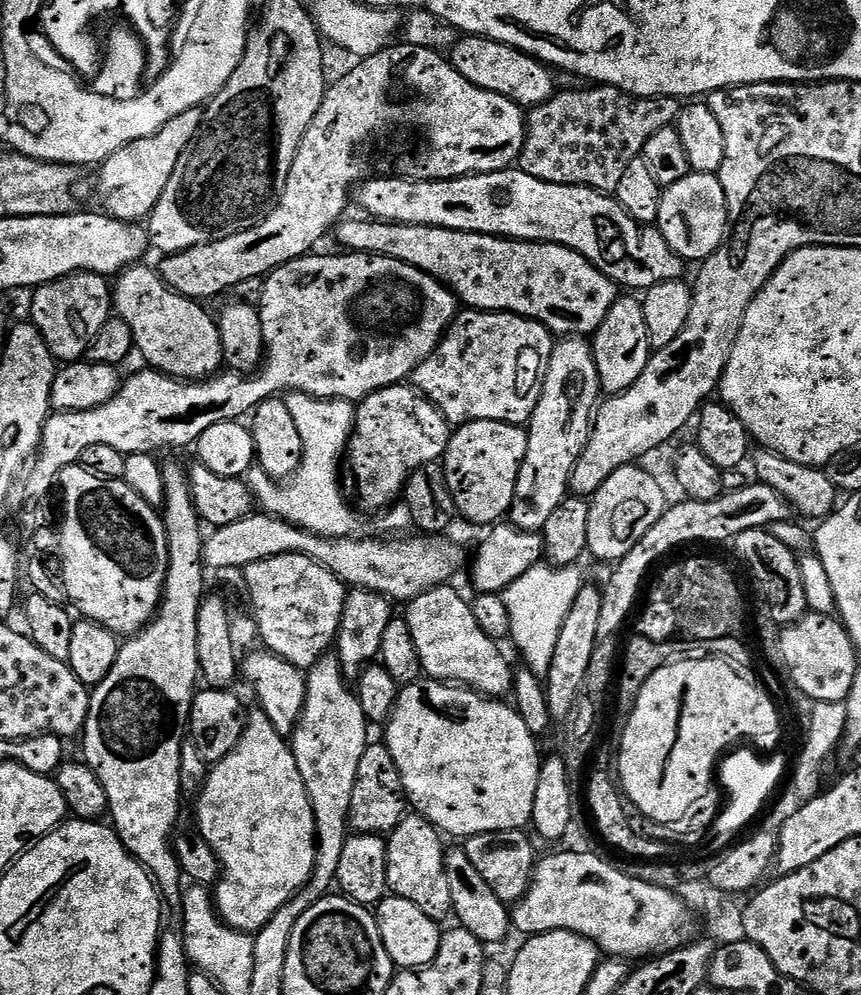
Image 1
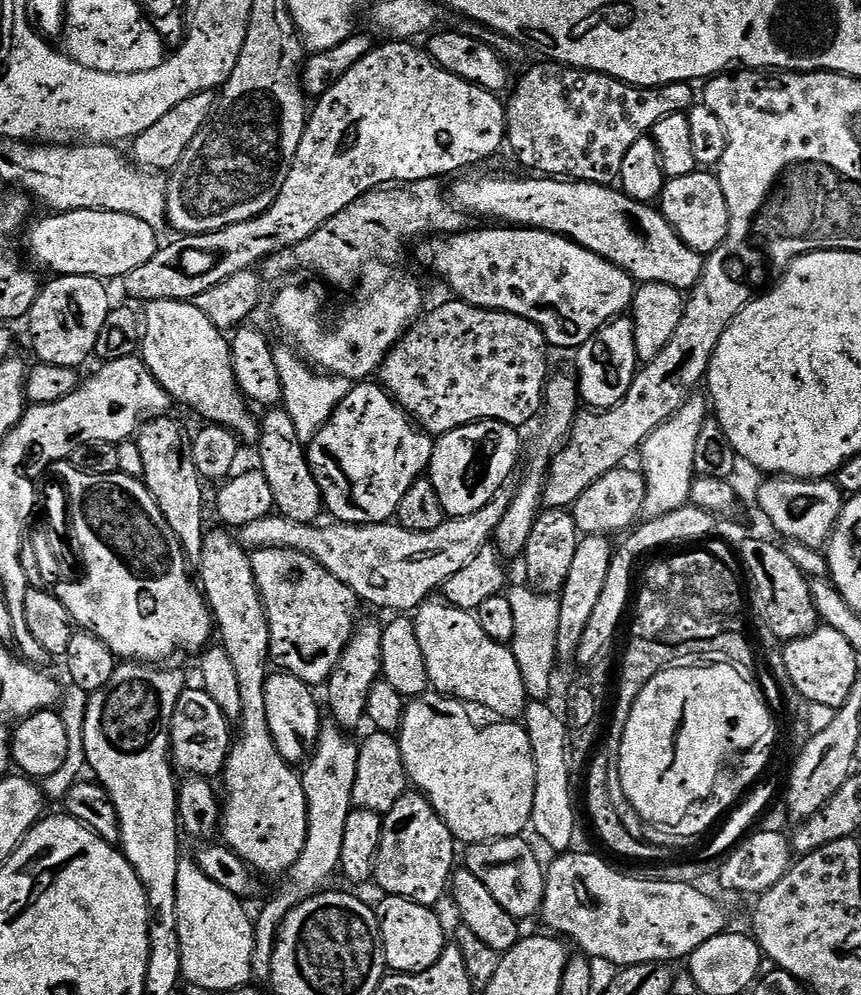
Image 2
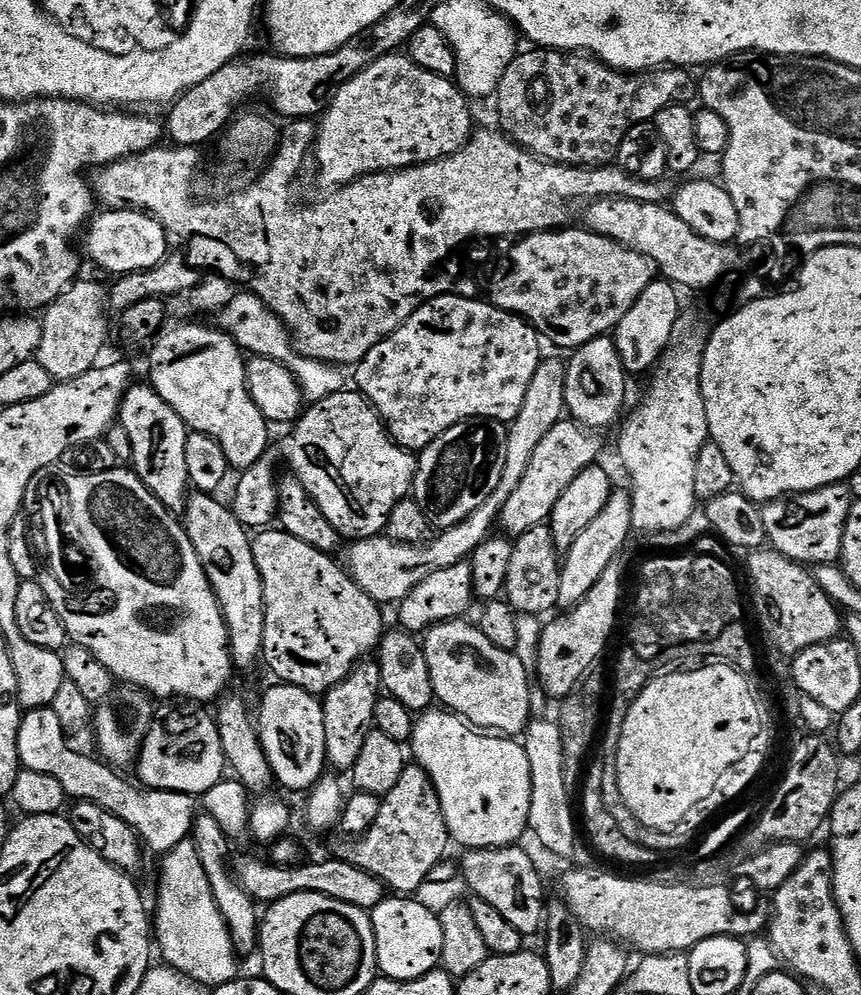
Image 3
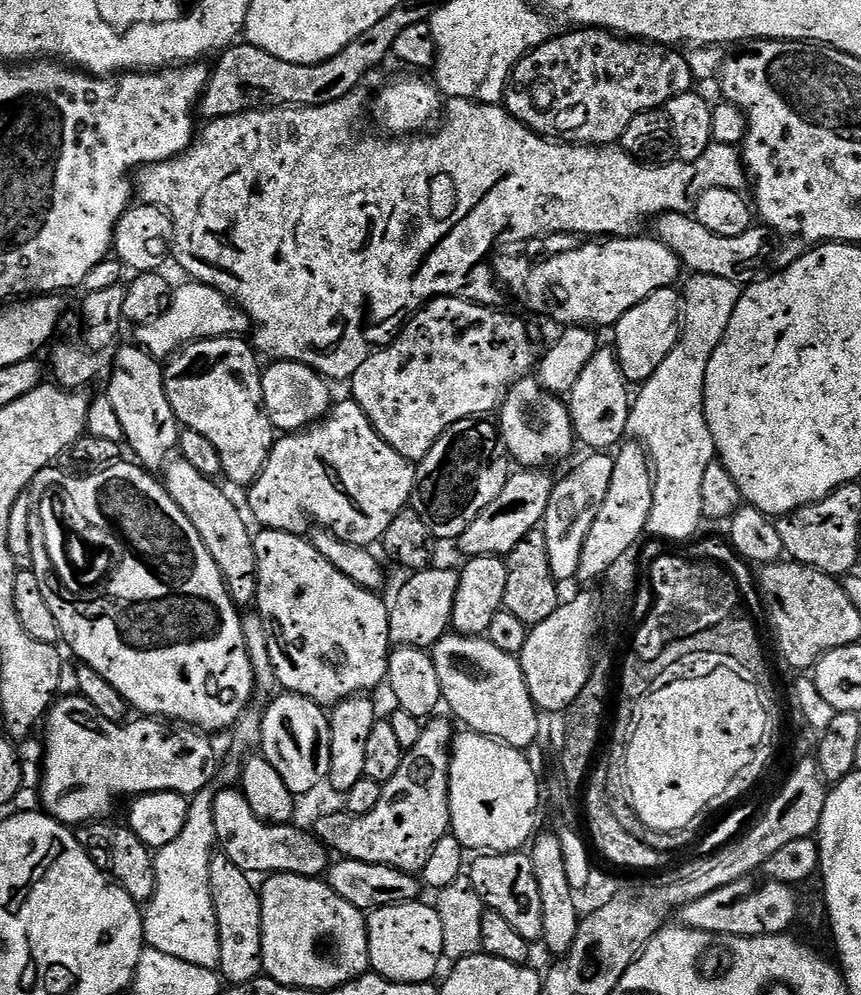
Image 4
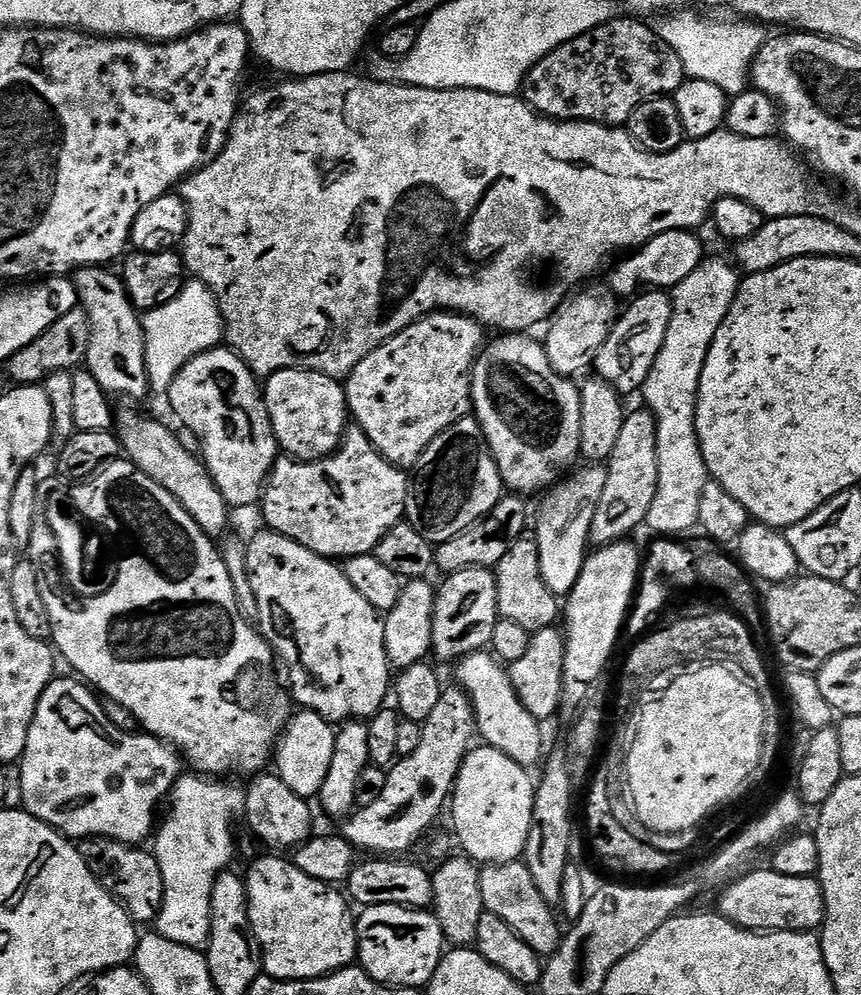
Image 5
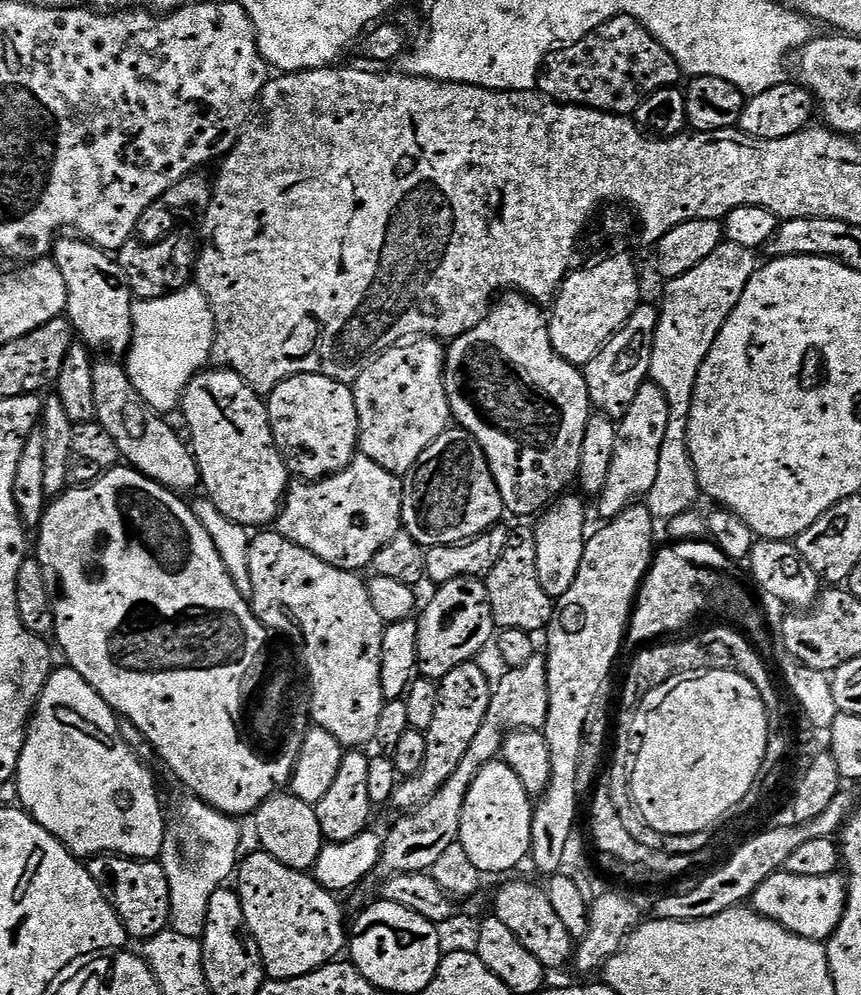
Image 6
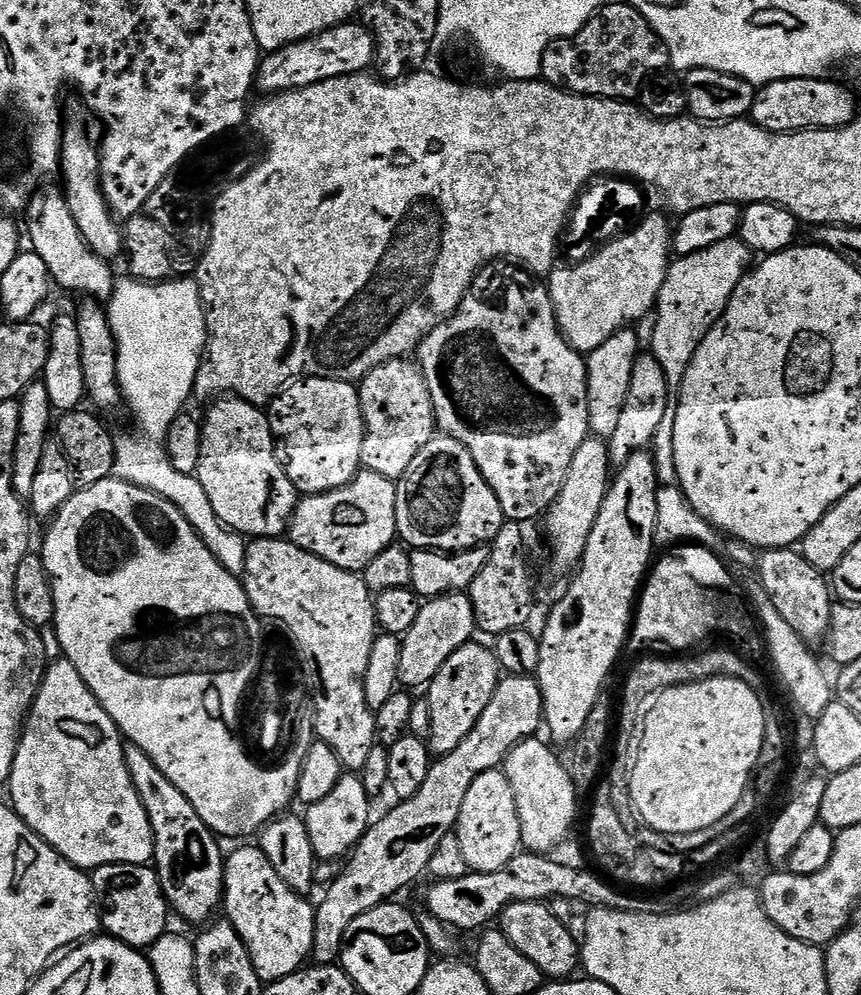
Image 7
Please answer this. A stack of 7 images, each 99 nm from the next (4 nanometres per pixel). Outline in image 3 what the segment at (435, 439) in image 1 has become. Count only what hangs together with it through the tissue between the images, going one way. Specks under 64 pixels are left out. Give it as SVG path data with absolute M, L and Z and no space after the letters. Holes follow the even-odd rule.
M359 390L335 392L309 403L300 413L299 420L291 425L290 431L292 433L284 444L284 456L292 467L289 468L291 475L297 476L302 486L306 486L330 526L334 526L334 530L338 530L348 542L381 535L388 527L390 510L412 492L417 457L392 439L384 421L376 413L376 407Z

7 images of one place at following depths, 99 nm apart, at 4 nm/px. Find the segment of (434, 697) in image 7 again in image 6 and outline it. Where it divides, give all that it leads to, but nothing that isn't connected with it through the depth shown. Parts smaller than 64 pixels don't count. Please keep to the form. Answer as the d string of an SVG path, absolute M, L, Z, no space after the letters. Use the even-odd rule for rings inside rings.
M469 662L454 666L450 674L439 680L436 689L438 708L434 710L434 722L430 722L427 732L424 733L426 760L422 762L417 776L401 779L392 791L391 807L400 808L401 813L411 812L441 788L446 778L458 768L458 762L470 748L470 742L474 742L474 734L478 734L488 713L493 690L490 680L488 684L487 674L478 665L479 663Z

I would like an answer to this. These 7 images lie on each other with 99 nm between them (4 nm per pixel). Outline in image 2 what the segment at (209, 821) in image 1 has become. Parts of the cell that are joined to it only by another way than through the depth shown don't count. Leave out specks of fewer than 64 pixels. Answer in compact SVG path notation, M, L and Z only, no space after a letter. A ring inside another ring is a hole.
M209 531L205 535L202 554L198 561L198 567L200 567L198 584L209 608L212 609L212 619L215 631L218 633L218 640L220 636L219 643L226 650L226 654L230 654L230 662L234 662L234 670L238 674L238 690L244 699L244 709L238 721L238 727L241 728L241 740L239 736L239 739L233 743L222 773L224 792L228 795L225 798L223 792L222 840L257 873L265 872L268 876L276 876L279 872L288 874L291 872L294 862L298 862L298 858L306 846L308 803L304 793L304 781L301 773L289 764L286 758L282 758L282 754L270 734L270 722L266 718L264 687L270 675L268 654L270 626L260 591L256 589L252 557L240 545L239 539L231 531L220 531L224 532Z

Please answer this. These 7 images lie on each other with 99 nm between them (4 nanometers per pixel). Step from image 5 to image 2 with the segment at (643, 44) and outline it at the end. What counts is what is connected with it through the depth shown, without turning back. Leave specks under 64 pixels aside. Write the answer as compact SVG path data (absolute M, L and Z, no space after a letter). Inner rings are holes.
M543 62L544 64L536 64L520 81L511 89L512 97L507 97L506 111L504 114L504 123L506 125L506 144L516 155L516 160L524 168L529 168L529 173L539 174L544 178L563 178L565 180L575 180L582 184L606 184L615 185L620 178L622 170L622 158L626 158L626 150L630 150L630 146L634 146L634 142L638 142L638 138L649 135L652 127L662 118L666 118L670 114L678 114L679 112L687 113L688 109L693 107L691 83L686 84L667 84L666 86L658 86L657 88L635 88L633 84L627 84L621 80L616 80L612 76L607 76L601 72L587 72L585 68L569 68L567 64L558 64L555 62Z

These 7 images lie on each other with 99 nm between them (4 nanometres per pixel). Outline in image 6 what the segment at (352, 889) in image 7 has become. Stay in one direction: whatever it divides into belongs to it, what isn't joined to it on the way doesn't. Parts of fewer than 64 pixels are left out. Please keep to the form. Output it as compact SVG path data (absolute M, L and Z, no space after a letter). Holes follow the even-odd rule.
M537 654L530 658L530 662L526 662L526 666L508 668L505 673L500 681L495 681L486 718L478 734L474 734L474 742L470 742L470 748L458 762L458 768L423 804L411 812L403 813L399 817L401 820L388 833L383 833L380 864L383 870L385 868L385 873L428 872L442 850L458 840L466 794L480 769L501 755L505 735L513 730L543 729L548 709L547 659Z

